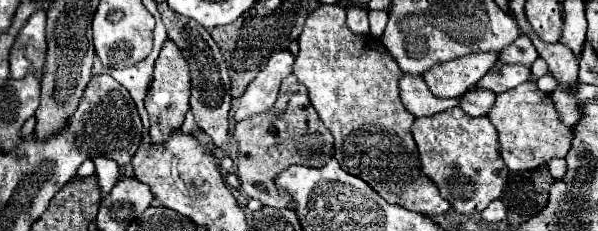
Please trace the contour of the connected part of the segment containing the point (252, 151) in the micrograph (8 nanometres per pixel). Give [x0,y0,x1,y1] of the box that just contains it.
[234,75,334,209]

